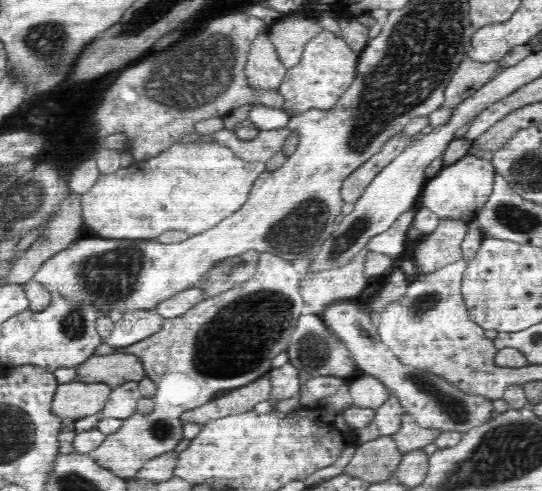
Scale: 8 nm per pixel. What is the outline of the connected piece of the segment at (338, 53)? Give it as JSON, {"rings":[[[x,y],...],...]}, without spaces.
{"rings":[[[321,30],[305,45],[301,60],[287,70],[278,88],[284,98],[284,111],[291,117],[306,110],[333,108],[356,76],[358,56],[359,54],[351,50],[343,38],[337,37],[331,31]]]}

